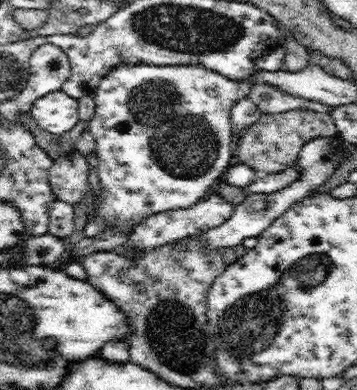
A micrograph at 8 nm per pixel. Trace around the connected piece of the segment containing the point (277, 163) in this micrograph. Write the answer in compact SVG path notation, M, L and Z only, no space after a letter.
M299 109L285 113L265 113L240 134L238 157L240 162L253 168L257 175L281 173L295 167L301 147L319 137L337 136L336 125L330 113Z

